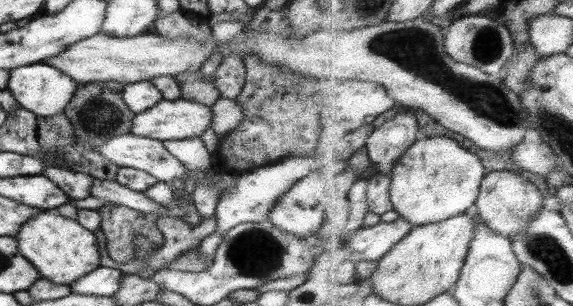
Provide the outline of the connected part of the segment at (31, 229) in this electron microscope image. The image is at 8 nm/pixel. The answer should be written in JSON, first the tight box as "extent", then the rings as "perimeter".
{"extent":[17,209,100,286],"perimeter":[[[54,209],[41,210],[18,230],[17,251],[36,268],[40,278],[56,285],[69,286],[73,281],[100,267],[97,240],[100,236],[83,228],[76,220],[60,216]]]}

